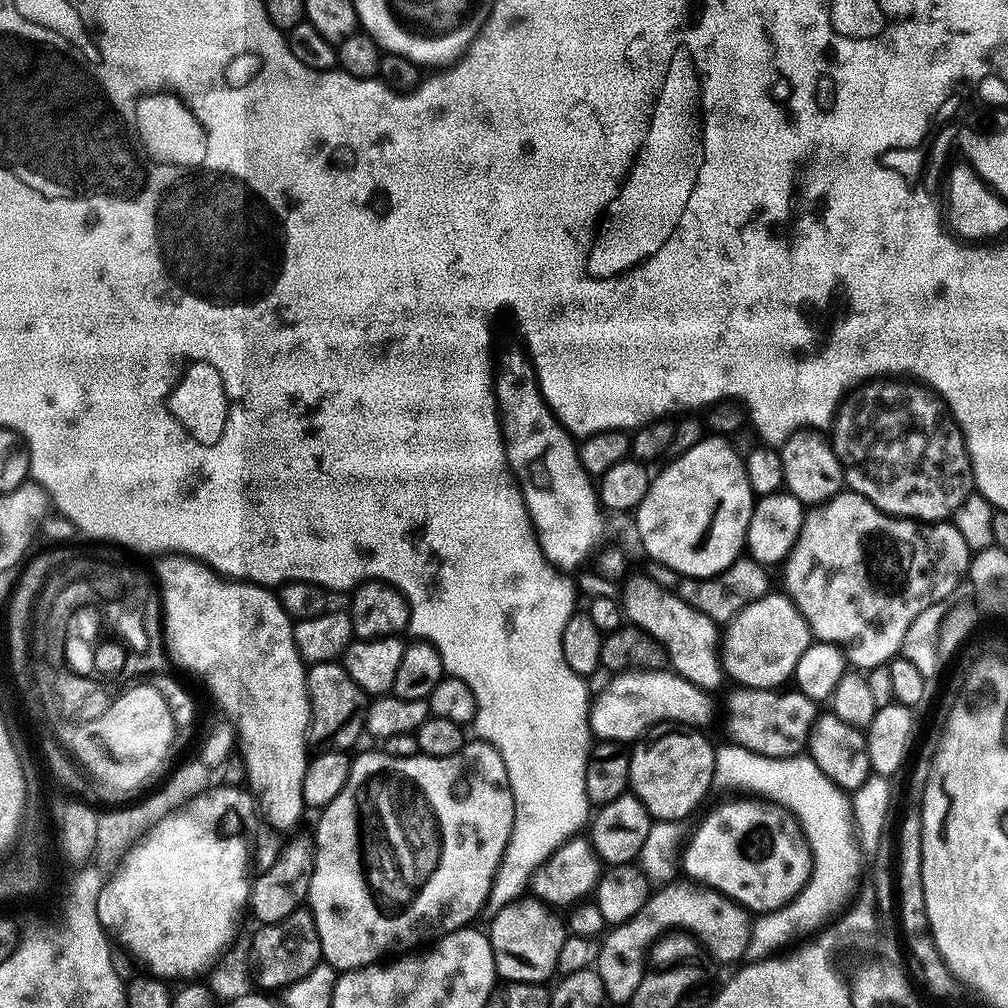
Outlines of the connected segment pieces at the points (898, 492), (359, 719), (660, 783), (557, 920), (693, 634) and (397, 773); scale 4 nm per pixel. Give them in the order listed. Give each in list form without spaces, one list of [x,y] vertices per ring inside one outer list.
[[[877,378],[869,380],[860,385],[859,388],[852,389],[840,402],[840,407],[836,409],[836,416],[830,425],[830,443],[838,462],[844,467],[844,483],[849,489],[862,498],[866,498],[878,510],[890,513],[891,516],[903,516],[905,520],[919,520],[921,522],[944,522],[956,515],[956,511],[962,506],[965,499],[974,492],[974,481],[972,478],[972,459],[968,457],[968,447],[964,441],[962,430],[956,424],[956,419],[948,411],[947,404],[932,391],[931,388],[919,382],[907,382],[900,384],[896,378]]]
[[[327,660],[311,665],[308,677],[308,738],[307,743],[316,750],[352,750],[356,739],[365,735],[364,719],[368,713],[370,697],[350,678],[343,663]]]
[[[661,724],[651,732],[635,741],[630,752],[630,778],[628,787],[631,795],[637,796],[646,806],[646,810],[657,820],[687,821],[687,816],[699,806],[708,791],[713,791],[714,762],[716,761],[716,748],[706,737],[701,729],[696,726],[682,724]]]
[[[521,898],[512,900],[502,910],[498,910],[491,917],[492,925],[486,928],[488,941],[492,943],[492,953],[496,963],[496,974],[501,981],[507,982],[548,982],[553,979],[558,968],[558,956],[562,951],[566,937],[566,924],[555,907],[535,898]]]
[[[647,574],[629,575],[623,581],[618,599],[623,607],[627,623],[650,634],[664,647],[671,671],[677,672],[691,684],[696,684],[705,690],[713,690],[712,688],[719,686],[720,676],[722,680],[722,665],[718,655],[718,625],[710,618],[706,618],[706,614],[702,614],[702,610],[694,610],[694,606],[682,602],[682,598],[678,598],[675,592],[658,586],[658,582],[654,582],[654,578],[650,578]]]
[[[479,738],[473,741],[473,744],[472,741],[465,743],[464,747],[458,750],[458,754],[450,754],[446,758],[434,758],[423,754],[410,758],[394,758],[383,750],[376,750],[376,752],[364,752],[360,757],[357,755],[353,759],[350,778],[346,778],[342,794],[338,794],[338,798],[334,798],[334,802],[330,802],[319,813],[320,821],[316,824],[316,836],[314,835],[314,855],[306,907],[312,913],[320,935],[320,955],[323,963],[340,972],[364,968],[368,964],[383,961],[393,954],[404,954],[409,950],[419,949],[459,928],[469,927],[473,923],[472,919],[480,911],[482,913],[485,911],[488,895],[492,889],[492,879],[496,877],[504,851],[510,842],[516,807],[510,790],[508,771],[502,762],[502,754],[494,745],[485,744]]]

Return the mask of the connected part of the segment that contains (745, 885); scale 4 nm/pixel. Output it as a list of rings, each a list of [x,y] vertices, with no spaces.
[[[732,798],[729,804],[720,804],[700,825],[696,828],[696,833],[691,833],[690,839],[685,843],[682,849],[682,872],[687,879],[695,881],[697,884],[712,888],[715,891],[728,896],[735,900],[744,909],[752,914],[759,914],[762,912],[772,912],[775,908],[780,908],[783,904],[789,904],[798,893],[800,893],[805,882],[808,880],[808,875],[812,873],[812,852],[808,849],[808,839],[804,837],[804,832],[796,823],[796,819],[792,813],[787,812],[785,808],[780,807],[779,804],[771,802],[761,802],[756,798]]]

